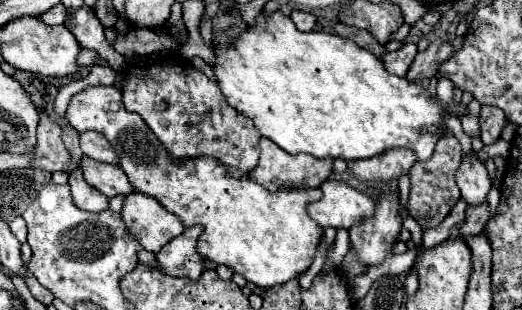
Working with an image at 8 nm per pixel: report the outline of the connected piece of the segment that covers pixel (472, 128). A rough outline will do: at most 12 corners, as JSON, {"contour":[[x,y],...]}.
{"contour":[[476,100],[468,106],[468,116],[462,118],[464,132],[474,138],[480,136]]}

